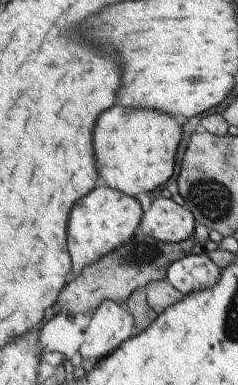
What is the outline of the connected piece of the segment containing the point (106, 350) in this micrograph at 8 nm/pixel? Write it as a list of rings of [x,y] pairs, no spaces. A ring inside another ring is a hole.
[[[103,300],[84,329],[84,342],[79,349],[83,359],[96,362],[115,351],[126,339],[135,335],[134,315],[125,303]]]

